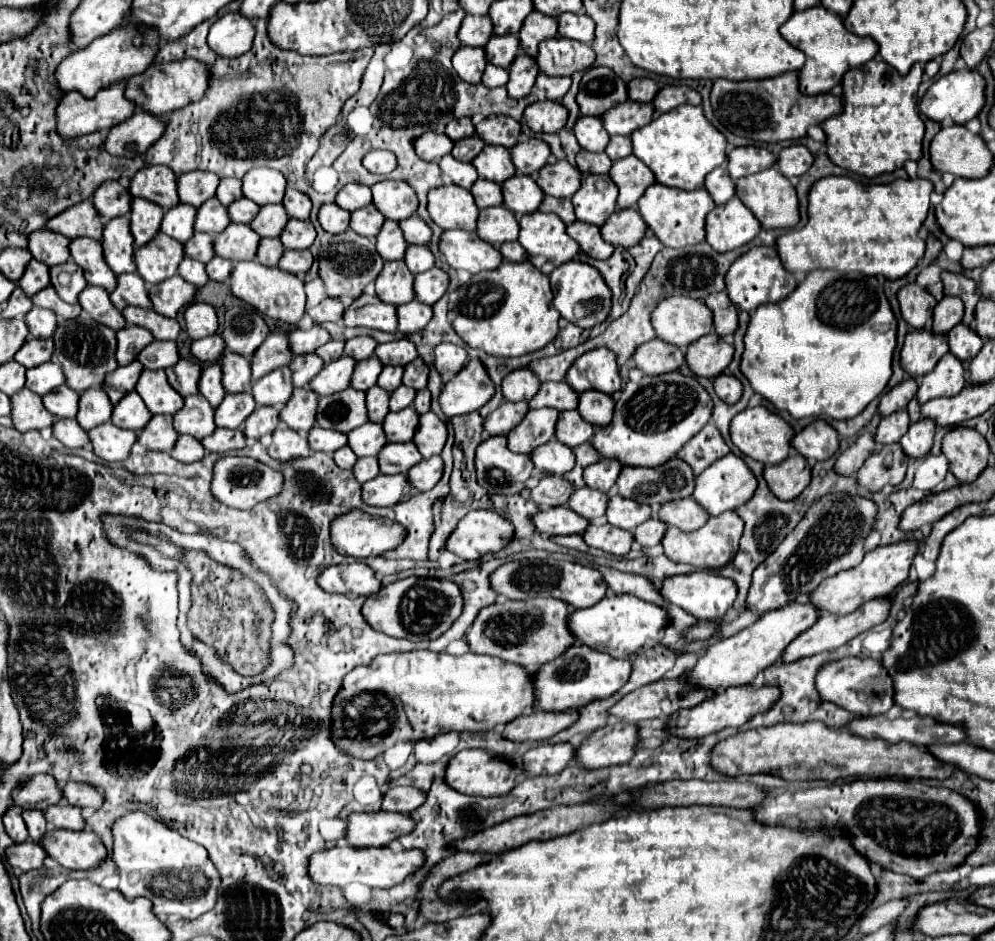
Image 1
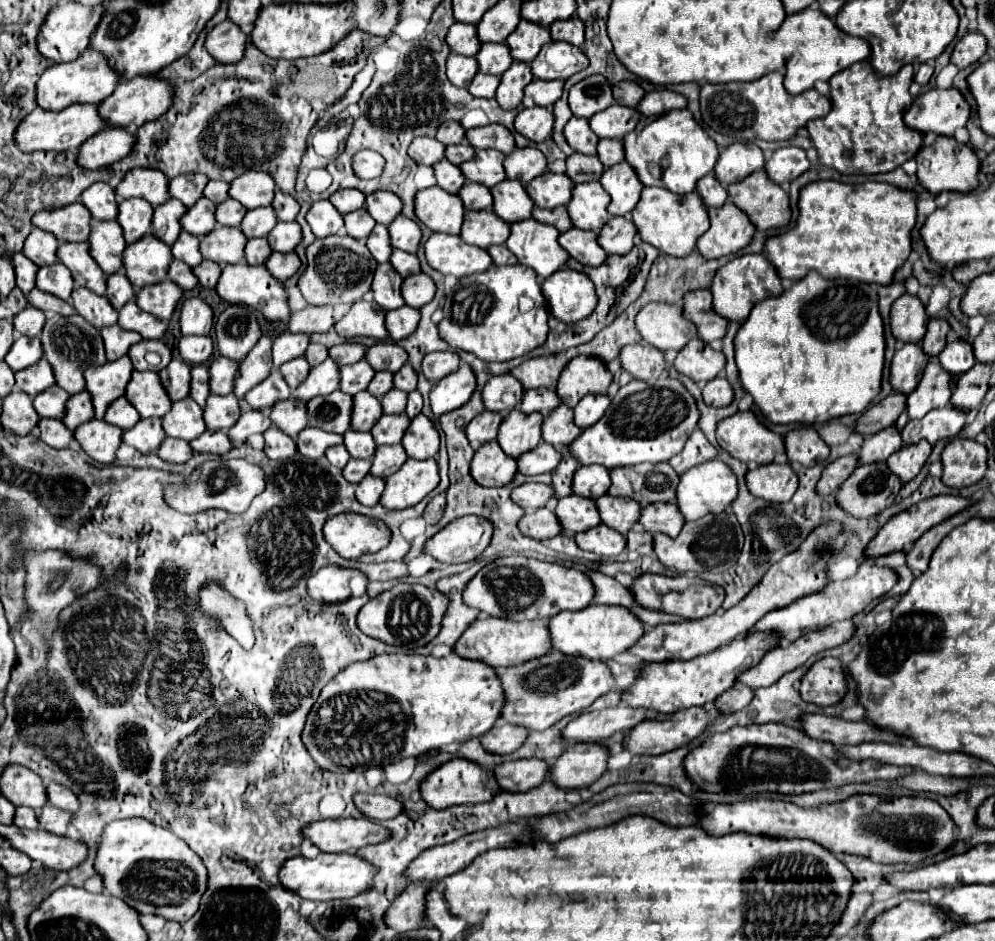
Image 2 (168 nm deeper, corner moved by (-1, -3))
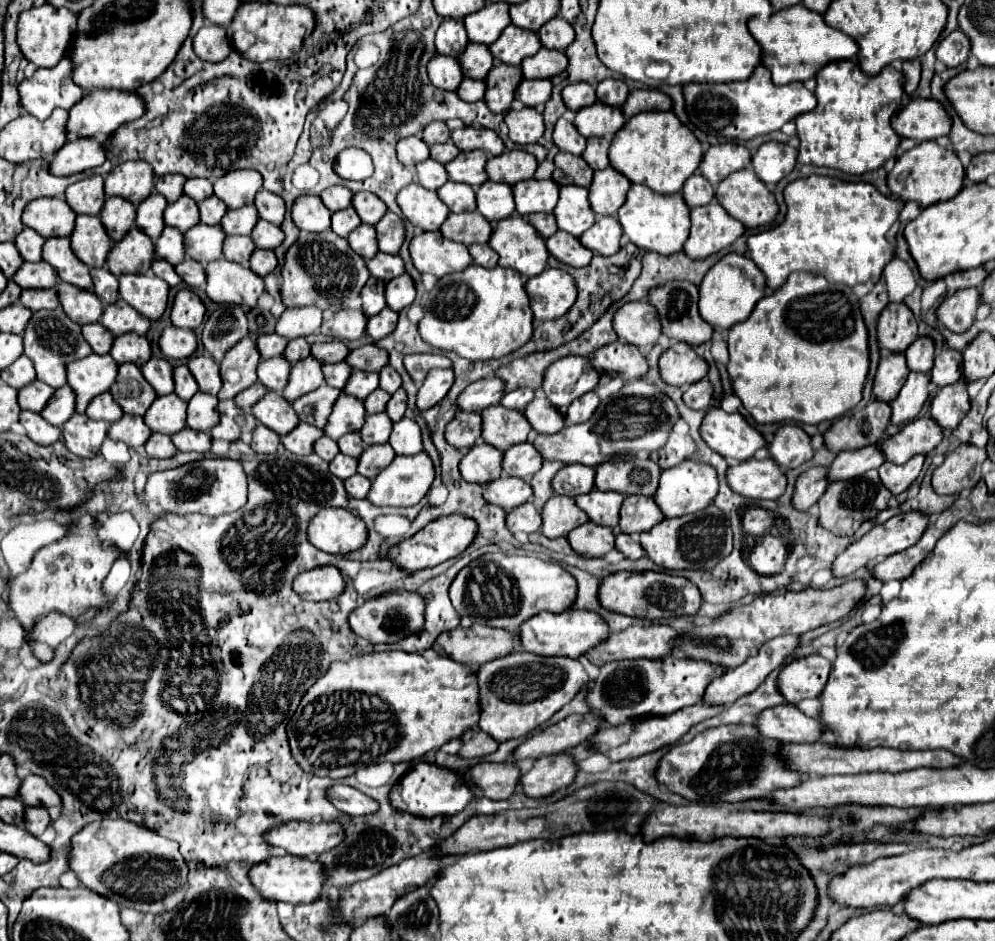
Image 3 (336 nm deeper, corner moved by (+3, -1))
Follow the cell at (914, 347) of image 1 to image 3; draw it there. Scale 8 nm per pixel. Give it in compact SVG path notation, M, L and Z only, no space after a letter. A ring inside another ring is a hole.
M890 353L880 359L880 365L874 375L872 383L872 395L884 403L892 403L900 387L904 385L908 377L908 365L904 361L904 355Z

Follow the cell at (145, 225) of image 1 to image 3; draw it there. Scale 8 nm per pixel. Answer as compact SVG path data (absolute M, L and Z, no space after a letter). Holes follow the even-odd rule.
M108 197L100 211L100 219L110 239L120 241L128 233L128 229L134 225L136 207L130 201L124 201L120 197Z

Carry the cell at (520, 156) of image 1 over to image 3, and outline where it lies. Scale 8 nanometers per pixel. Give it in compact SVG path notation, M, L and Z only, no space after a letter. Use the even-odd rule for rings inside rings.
M514 149L514 151L504 151L502 155L492 157L486 163L486 173L492 181L502 181L508 185L514 185L524 179L532 179L536 171L536 159L534 155Z

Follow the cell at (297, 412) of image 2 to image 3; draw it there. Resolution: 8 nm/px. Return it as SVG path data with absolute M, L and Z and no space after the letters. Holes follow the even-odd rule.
M270 391L266 393L254 407L252 407L252 415L262 423L266 425L268 429L276 431L280 437L290 433L298 423L300 419L296 417L292 405L278 393Z

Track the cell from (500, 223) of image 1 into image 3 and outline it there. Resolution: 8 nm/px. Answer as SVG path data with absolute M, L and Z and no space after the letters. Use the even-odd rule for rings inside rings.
M478 211L460 213L460 215L450 213L450 217L446 217L444 225L440 227L440 233L446 239L464 245L486 243L492 235L492 225L484 217L480 217Z

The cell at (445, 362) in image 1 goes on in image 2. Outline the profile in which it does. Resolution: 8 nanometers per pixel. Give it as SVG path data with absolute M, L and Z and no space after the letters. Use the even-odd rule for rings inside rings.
M436 351L428 353L422 361L422 371L428 381L435 385L444 375L450 375L460 365L460 355L456 351Z

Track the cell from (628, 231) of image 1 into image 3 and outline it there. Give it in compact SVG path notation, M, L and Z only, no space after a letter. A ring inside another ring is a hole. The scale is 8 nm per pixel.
M600 217L596 223L580 235L580 243L590 251L598 251L600 255L612 255L620 249L622 227L618 225L616 217Z

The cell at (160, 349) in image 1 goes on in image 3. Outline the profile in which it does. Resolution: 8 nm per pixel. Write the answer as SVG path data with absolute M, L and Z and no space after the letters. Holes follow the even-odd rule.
M124 333L124 335L118 335L112 343L112 349L110 349L110 355L114 357L116 363L136 363L138 367L142 367L152 351L150 351L150 343L146 341L144 335L138 335L138 333Z

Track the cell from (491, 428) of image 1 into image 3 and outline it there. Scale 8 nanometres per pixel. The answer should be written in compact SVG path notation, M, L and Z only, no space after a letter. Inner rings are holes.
M458 413L446 427L444 437L456 449L470 449L480 439L482 417L478 413Z

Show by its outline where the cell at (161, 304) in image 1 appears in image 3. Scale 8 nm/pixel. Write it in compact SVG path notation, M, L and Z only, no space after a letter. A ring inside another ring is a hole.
M156 275L120 277L120 295L150 321L158 321L168 305L168 285Z

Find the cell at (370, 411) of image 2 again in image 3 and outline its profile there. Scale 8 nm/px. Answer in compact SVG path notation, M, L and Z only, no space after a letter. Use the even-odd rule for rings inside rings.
M340 395L336 399L336 405L332 407L332 413L328 417L328 425L322 429L330 439L340 439L346 433L360 431L366 419L364 403L350 395Z

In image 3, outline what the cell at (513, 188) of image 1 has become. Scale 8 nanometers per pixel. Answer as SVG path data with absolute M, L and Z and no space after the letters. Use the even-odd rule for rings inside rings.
M486 181L476 189L476 205L478 211L490 221L500 221L506 219L514 213L514 197L512 197L512 187L504 183L494 183Z

